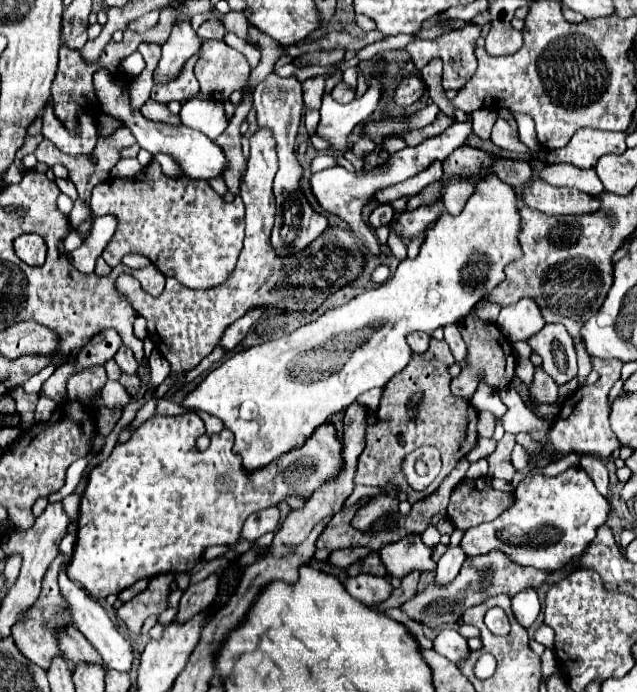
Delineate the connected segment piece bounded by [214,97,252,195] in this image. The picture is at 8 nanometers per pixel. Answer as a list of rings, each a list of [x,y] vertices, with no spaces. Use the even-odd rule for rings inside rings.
[[[244,97],[242,105],[236,109],[236,113],[234,113],[232,121],[228,123],[226,131],[214,141],[216,145],[222,147],[222,151],[224,151],[224,155],[226,155],[228,169],[226,169],[226,173],[224,173],[224,181],[226,181],[226,187],[228,187],[228,191],[230,191],[232,195],[238,195],[238,187],[240,187],[238,179],[240,179],[240,173],[244,171],[244,167],[246,167],[244,155],[242,155],[242,147],[240,147],[240,125],[242,125],[242,121],[246,119],[246,115],[248,115],[250,109],[252,109],[250,99]]]

